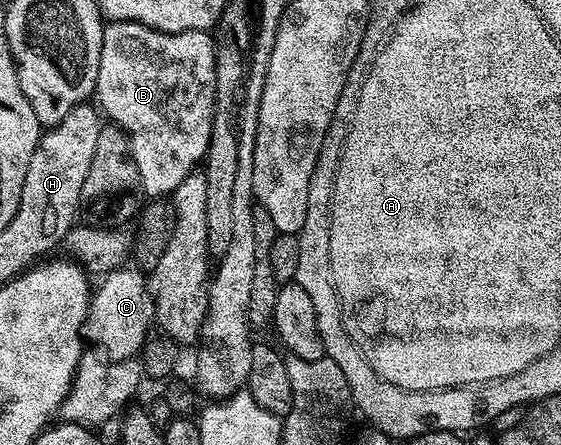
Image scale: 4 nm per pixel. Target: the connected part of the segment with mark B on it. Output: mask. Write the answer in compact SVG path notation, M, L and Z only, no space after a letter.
M131 20L110 21L104 25L101 62L97 66L97 82L93 93L94 99L99 99L100 109L112 123L117 124L127 132L130 138L131 156L137 163L138 177L141 178L142 193L149 198L165 198L175 192L177 186L196 169L196 166L206 156L209 138L212 132L212 118L215 113L216 94L216 50L217 44L214 37L208 31L179 31L161 32L155 31L141 23L133 23Z

